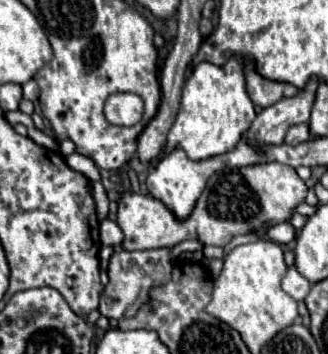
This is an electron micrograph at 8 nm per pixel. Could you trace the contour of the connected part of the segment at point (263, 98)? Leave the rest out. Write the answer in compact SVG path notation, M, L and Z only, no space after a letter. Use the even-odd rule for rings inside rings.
M248 63L244 67L244 71L246 71L246 91L248 91L250 99L252 99L252 103L258 105L258 107L270 107L276 101L280 101L284 97L294 97L298 93L298 89L294 85L262 79L254 71L252 63Z

